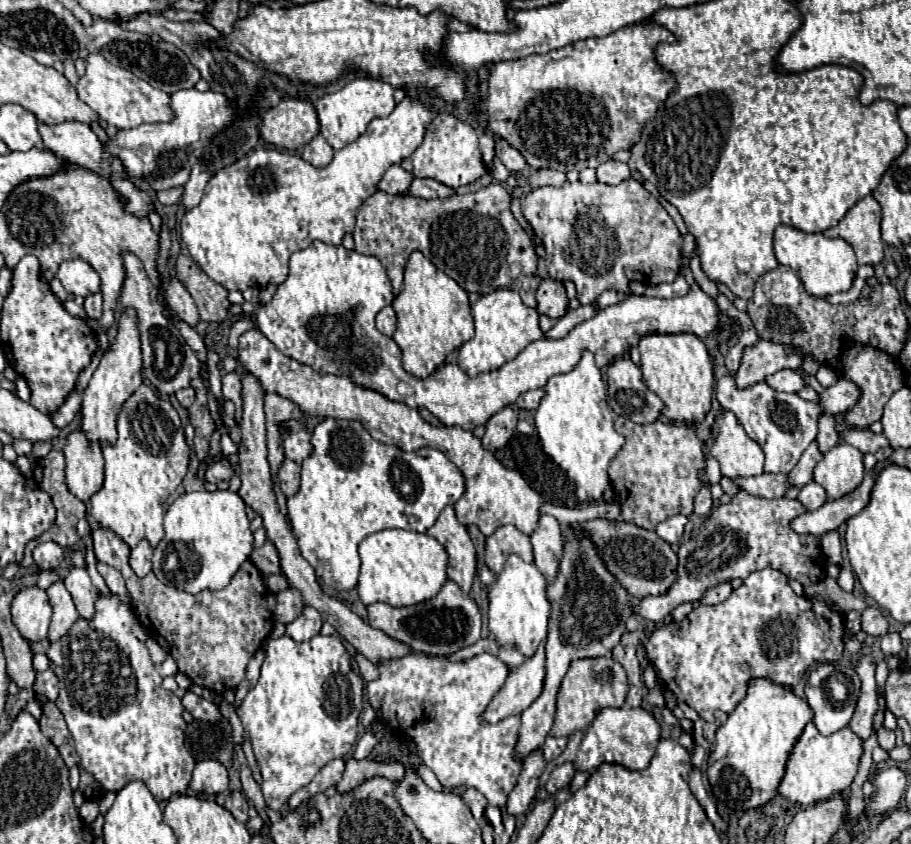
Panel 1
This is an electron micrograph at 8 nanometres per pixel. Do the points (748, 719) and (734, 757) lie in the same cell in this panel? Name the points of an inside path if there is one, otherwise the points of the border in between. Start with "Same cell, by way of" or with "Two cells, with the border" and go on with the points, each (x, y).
Same cell, by way of (748, 738), (750, 758)

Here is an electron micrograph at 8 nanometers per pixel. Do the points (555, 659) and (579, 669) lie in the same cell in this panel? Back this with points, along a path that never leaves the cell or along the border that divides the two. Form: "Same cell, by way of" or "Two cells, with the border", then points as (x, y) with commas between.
Two cells, with the border (549, 735), (554, 725), (557, 695), (569, 665), (574, 660), (579, 660), (580, 658), (595, 658), (610, 654)

